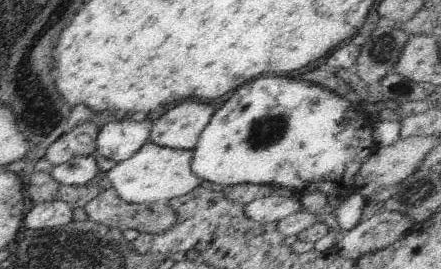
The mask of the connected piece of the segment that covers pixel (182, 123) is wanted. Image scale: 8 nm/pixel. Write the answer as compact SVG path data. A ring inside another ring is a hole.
M185 100L153 123L149 141L165 148L192 149L199 134L209 124L213 108L209 104Z

